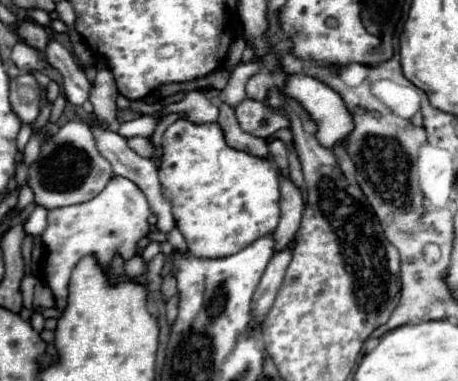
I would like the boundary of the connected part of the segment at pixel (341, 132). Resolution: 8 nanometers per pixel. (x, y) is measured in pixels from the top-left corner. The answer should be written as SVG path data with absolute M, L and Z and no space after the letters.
M286 74L284 78L284 96L288 100L298 102L304 112L308 114L308 118L316 124L316 140L320 146L324 148L334 148L336 144L344 144L350 136L350 132L354 130L354 120L352 114L348 112L342 96L338 92L334 92L328 84L324 84L322 80L318 80L316 76L310 74Z

